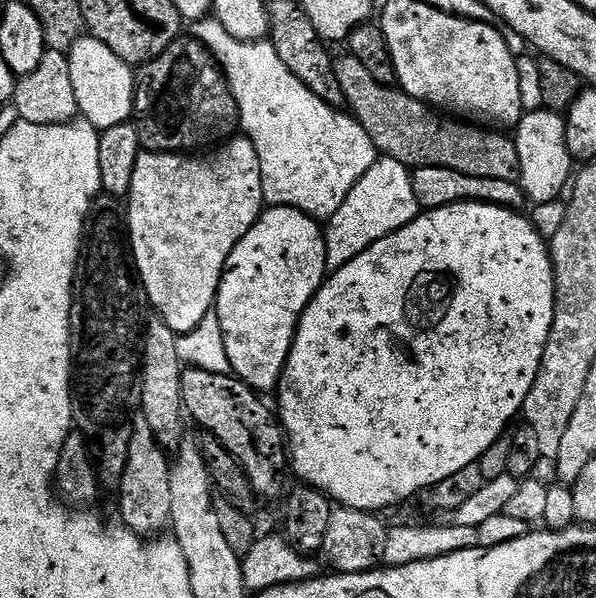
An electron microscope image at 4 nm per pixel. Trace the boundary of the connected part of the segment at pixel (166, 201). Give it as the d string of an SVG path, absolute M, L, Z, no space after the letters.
M234 136L228 139L220 148L206 154L209 154L206 158L197 158L201 156L186 156L181 152L141 153L139 160L135 164L135 176L131 176L131 188L127 199L129 238L133 242L133 255L137 261L137 271L141 273L141 284L145 287L145 298L150 307L154 306L157 309L156 317L165 322L167 328L171 328L171 332L175 332L177 335L191 333L193 329L202 326L206 319L210 317L217 301L217 289L221 283L227 260L231 256L235 244L239 244L239 240L243 240L243 236L247 236L247 232L257 222L257 217L266 205L263 180L261 179L261 165L259 164L259 152L255 152L255 144L251 144L249 138Z

